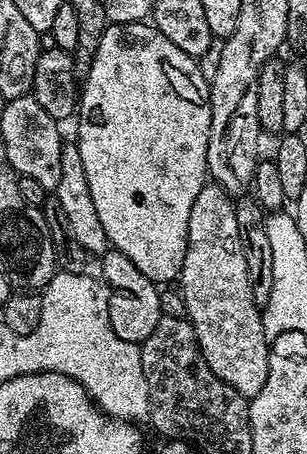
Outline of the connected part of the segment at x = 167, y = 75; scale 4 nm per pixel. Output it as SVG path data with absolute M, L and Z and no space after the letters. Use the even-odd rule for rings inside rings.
M146 21L113 22L105 28L105 36L101 36L101 44L97 44L97 56L93 56L93 64L89 68L79 95L79 138L77 145L81 152L81 164L85 164L85 180L89 180L89 192L93 192L93 204L97 208L97 216L101 216L101 225L105 227L108 243L120 250L145 276L149 276L156 284L174 283L179 277L185 252L187 251L187 233L189 232L189 211L193 208L193 200L197 200L197 192L208 181L207 149L209 148L209 120L211 119L211 87L208 75L203 75L200 63L190 58L173 40L169 40L158 28Z

